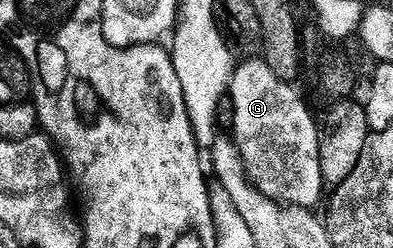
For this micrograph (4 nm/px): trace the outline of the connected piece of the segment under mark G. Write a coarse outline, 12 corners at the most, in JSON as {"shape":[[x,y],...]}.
{"shape":[[261,57],[232,70],[246,178],[318,208],[321,129]]}

